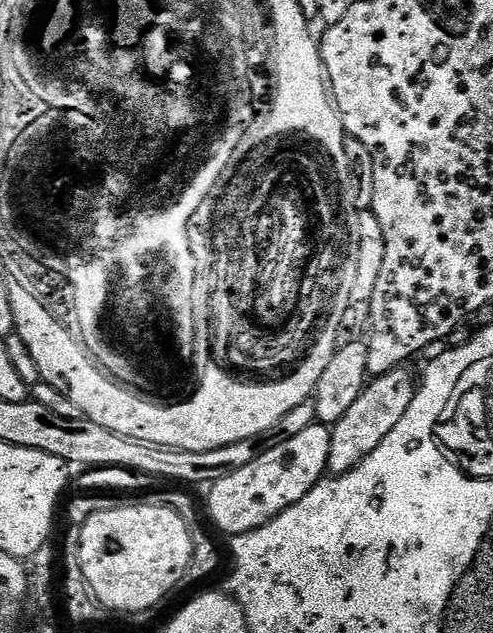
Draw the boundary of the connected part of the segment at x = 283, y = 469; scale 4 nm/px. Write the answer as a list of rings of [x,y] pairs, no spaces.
[[[315,422],[308,426],[308,430],[300,430],[292,438],[275,443],[256,462],[248,462],[241,470],[236,470],[216,483],[209,485],[210,492],[210,516],[214,524],[222,532],[227,532],[227,537],[242,536],[246,532],[255,532],[268,522],[272,522],[284,510],[288,510],[300,498],[309,496],[310,491],[315,488],[327,475],[328,450],[330,449],[330,428],[327,425]]]

